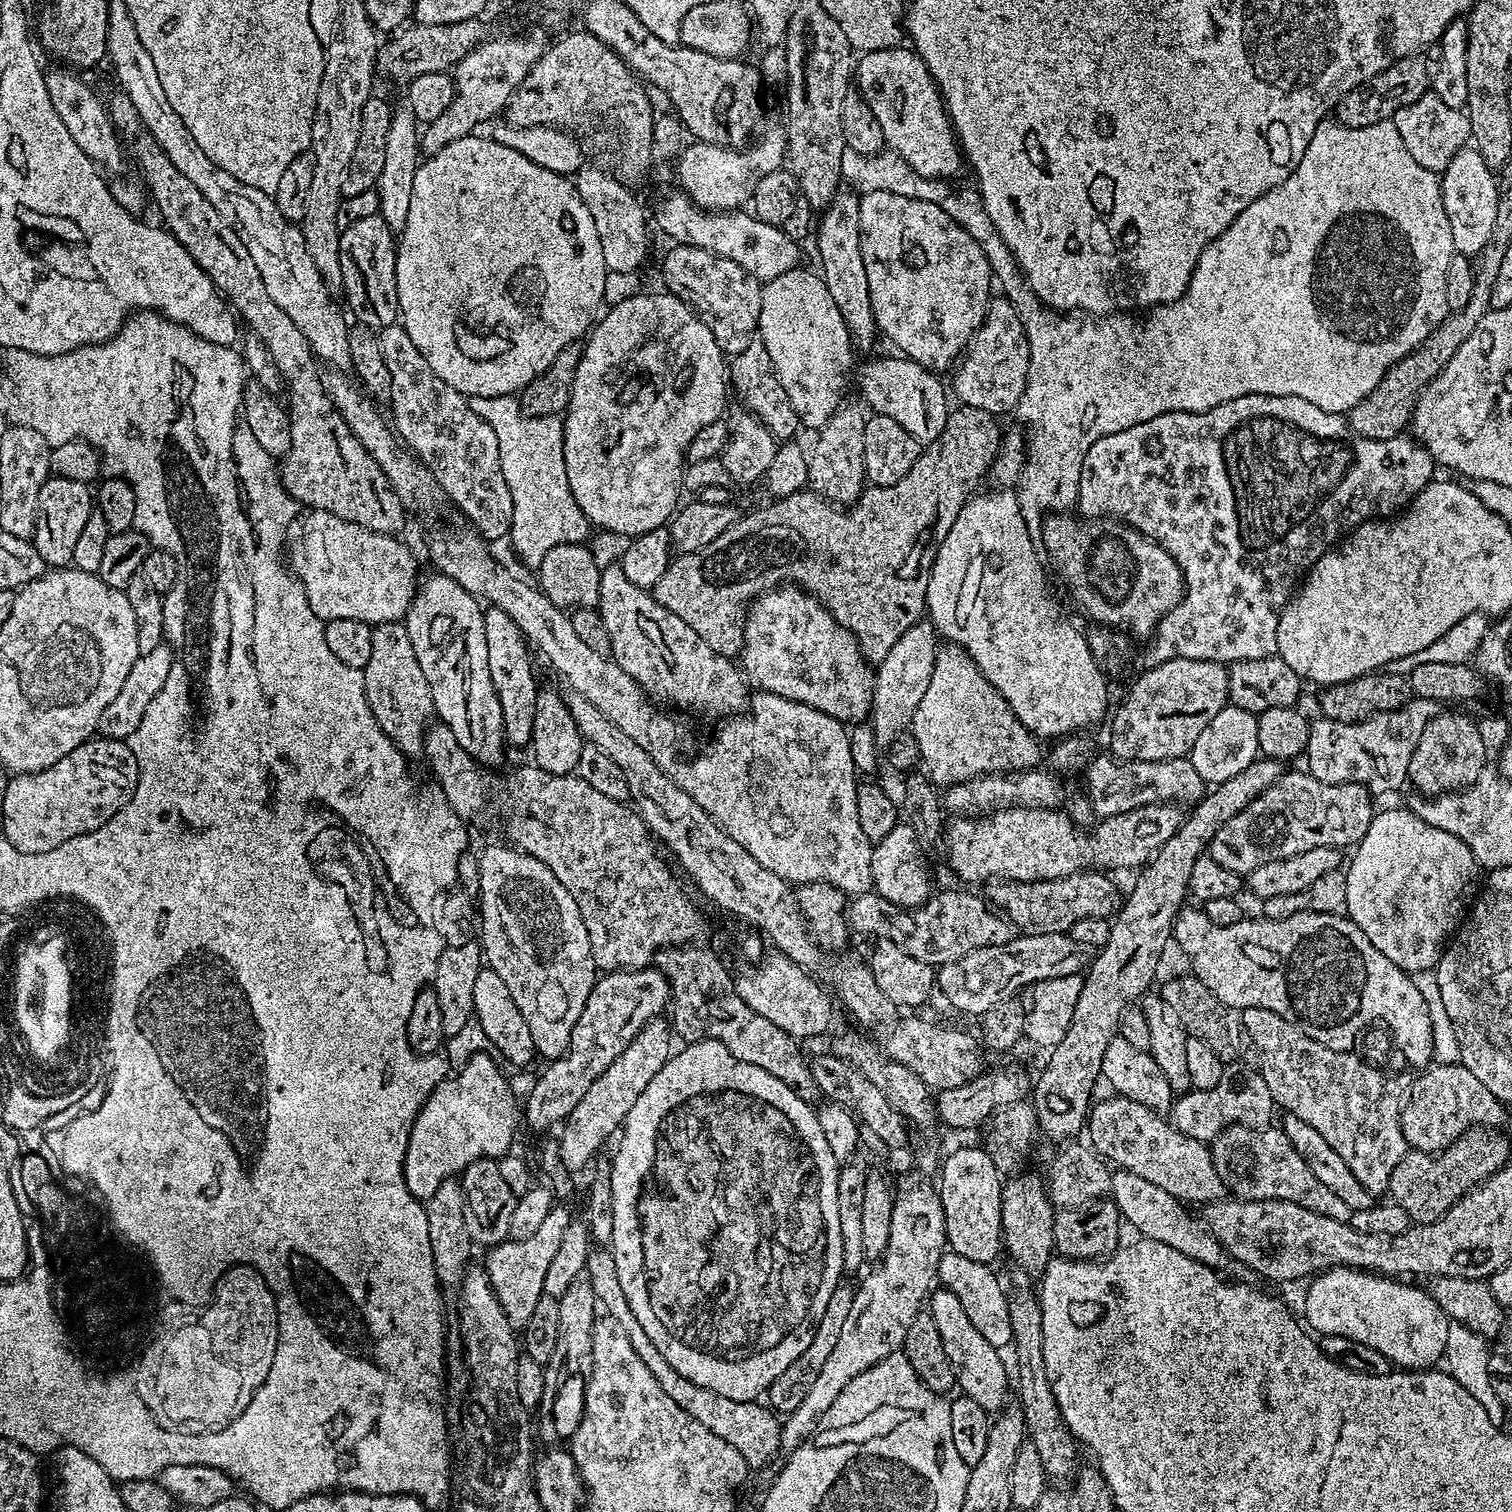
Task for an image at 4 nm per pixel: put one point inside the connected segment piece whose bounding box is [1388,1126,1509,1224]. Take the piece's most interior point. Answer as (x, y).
(1425, 1184)

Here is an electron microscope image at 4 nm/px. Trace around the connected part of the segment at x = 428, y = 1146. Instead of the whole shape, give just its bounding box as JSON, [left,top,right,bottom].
[404,1052,522,1202]

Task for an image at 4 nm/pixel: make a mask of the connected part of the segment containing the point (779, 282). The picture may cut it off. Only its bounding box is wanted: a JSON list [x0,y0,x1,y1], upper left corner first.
[758,267,854,430]

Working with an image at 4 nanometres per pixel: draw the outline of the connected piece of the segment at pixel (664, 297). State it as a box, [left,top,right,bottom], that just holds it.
[563,290,726,537]

